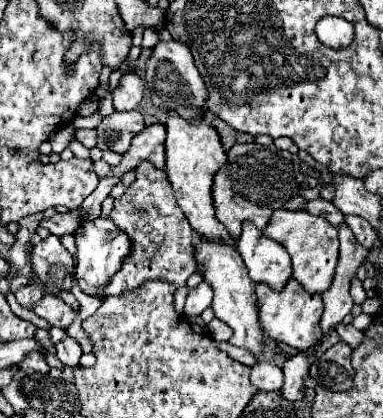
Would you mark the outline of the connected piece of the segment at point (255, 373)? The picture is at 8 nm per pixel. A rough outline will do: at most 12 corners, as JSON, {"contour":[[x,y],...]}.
{"contour":[[256,362],[250,372],[256,390],[280,390],[282,370]]}

